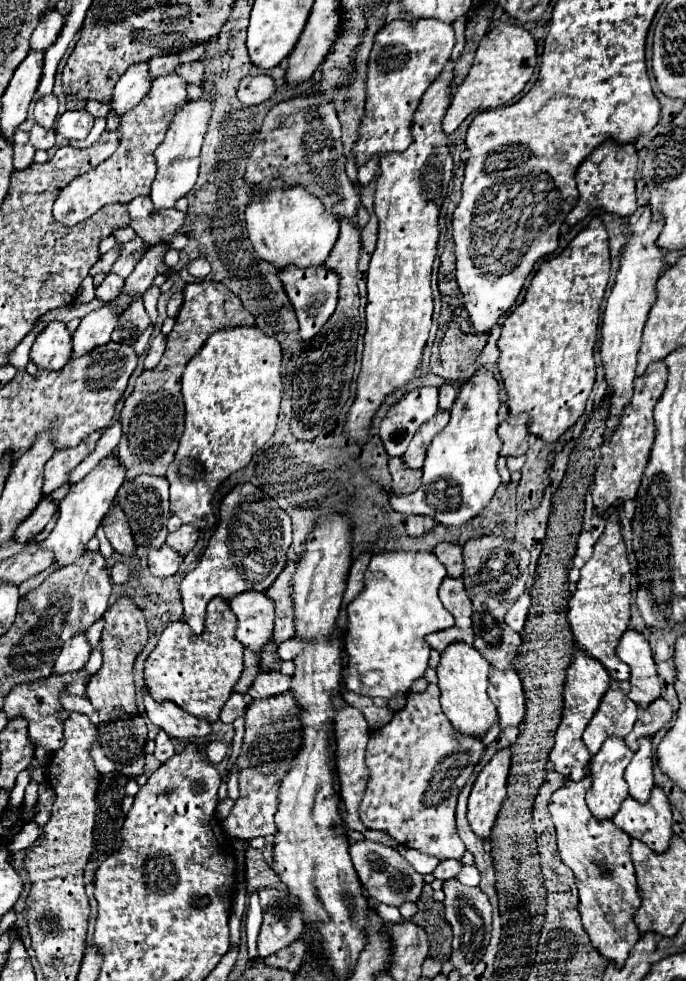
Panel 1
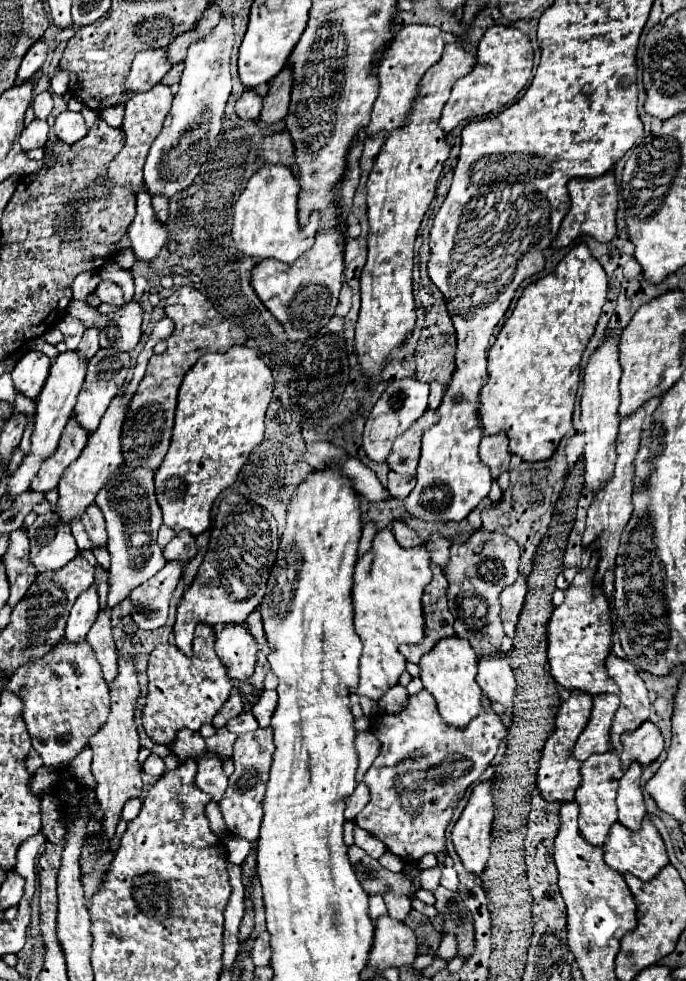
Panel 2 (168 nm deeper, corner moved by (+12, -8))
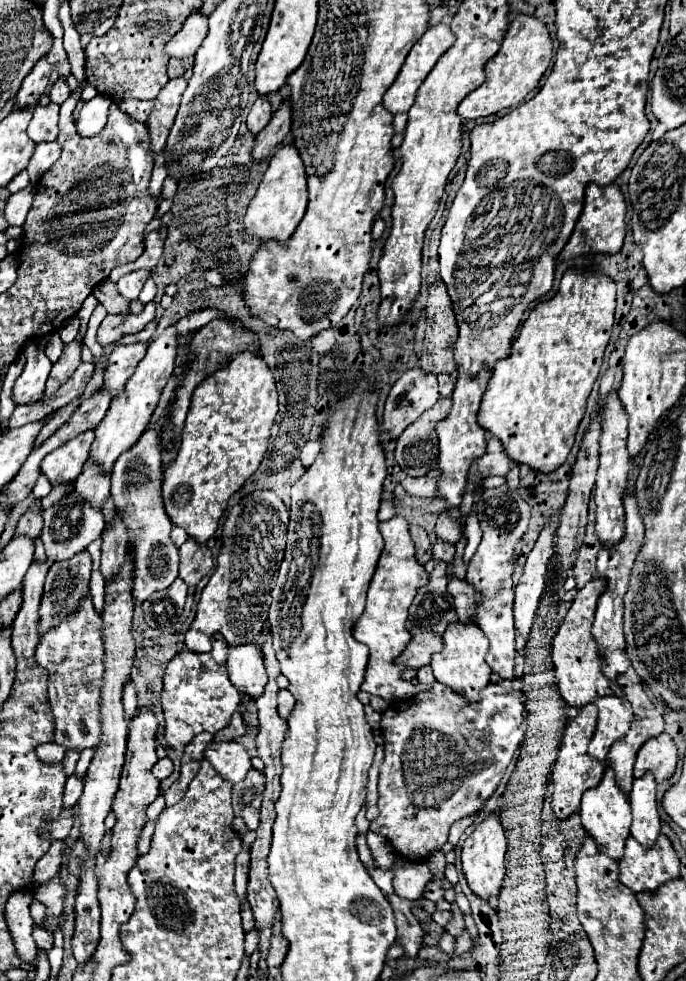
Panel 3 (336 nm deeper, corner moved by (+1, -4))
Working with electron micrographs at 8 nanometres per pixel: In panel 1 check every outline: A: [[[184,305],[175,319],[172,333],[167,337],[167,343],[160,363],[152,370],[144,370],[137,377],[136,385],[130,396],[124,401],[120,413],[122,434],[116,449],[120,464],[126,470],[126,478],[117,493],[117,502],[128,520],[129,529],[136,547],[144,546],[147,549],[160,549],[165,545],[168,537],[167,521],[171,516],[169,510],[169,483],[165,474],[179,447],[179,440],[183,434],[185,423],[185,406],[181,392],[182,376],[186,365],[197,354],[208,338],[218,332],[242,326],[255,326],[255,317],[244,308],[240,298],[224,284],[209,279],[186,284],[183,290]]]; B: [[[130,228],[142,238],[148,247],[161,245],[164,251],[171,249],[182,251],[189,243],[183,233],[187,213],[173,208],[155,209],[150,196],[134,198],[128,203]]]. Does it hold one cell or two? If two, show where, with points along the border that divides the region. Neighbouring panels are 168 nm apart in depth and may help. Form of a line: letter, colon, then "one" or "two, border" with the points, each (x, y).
A: two, border (164, 476), (142, 472), (127, 479)
B: one

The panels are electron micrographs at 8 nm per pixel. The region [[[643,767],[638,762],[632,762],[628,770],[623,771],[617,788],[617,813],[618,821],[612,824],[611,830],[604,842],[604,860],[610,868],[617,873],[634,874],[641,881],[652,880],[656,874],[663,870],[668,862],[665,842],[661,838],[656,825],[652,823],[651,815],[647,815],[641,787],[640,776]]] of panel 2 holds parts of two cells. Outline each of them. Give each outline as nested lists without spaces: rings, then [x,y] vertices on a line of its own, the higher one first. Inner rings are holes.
[[[632,762],[628,770],[623,771],[617,788],[618,821],[625,829],[639,830],[644,815],[647,815],[641,787],[640,776],[643,767],[638,762]]]
[[[644,815],[639,830],[625,829],[625,826],[621,825],[619,821],[614,822],[608,832],[603,849],[604,860],[610,868],[622,875],[634,874],[641,881],[652,880],[656,874],[660,873],[660,870],[669,864],[665,842],[663,842],[656,825],[652,823],[651,815]]]

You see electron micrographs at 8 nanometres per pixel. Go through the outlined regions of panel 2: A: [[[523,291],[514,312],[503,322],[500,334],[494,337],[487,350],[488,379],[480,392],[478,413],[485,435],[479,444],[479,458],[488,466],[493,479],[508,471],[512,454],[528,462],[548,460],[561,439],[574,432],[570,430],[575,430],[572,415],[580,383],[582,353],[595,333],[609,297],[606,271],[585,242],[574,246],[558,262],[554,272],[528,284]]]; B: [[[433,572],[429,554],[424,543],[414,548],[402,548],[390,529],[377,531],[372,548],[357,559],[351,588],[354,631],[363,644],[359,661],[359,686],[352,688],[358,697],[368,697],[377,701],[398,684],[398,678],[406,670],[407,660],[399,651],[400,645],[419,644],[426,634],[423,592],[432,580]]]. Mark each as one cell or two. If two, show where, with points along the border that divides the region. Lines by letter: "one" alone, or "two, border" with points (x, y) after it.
A: two, border (485, 435), (502, 430), (507, 435), (508, 449), (511, 454)
B: one

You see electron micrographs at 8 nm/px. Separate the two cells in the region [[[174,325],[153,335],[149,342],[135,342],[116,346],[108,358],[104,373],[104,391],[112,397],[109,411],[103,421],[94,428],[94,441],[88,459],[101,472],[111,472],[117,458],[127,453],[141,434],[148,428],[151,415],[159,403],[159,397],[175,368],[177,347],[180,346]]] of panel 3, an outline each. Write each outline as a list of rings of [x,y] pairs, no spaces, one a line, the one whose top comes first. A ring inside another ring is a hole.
[[[172,325],[161,334],[152,336],[143,360],[127,380],[122,393],[118,394],[118,397],[112,397],[109,411],[106,412],[103,421],[94,428],[95,438],[88,459],[100,468],[101,472],[111,472],[117,458],[127,453],[148,428],[151,415],[157,409],[159,397],[175,368],[177,347],[180,346],[177,332],[177,328]]]
[[[135,342],[126,346],[116,346],[108,358],[108,366],[104,373],[104,391],[111,397],[118,397],[122,393],[127,380],[135,372],[139,362],[143,360],[148,347],[148,342]]]

